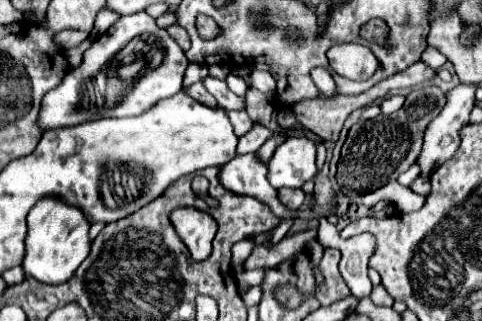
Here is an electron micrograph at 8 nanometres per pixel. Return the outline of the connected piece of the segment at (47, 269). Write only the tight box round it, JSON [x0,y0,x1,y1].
[22,197,92,285]

